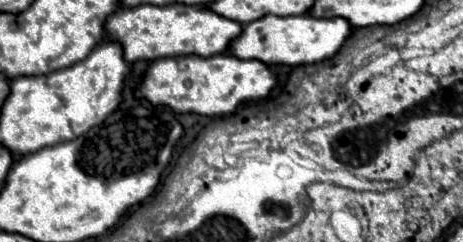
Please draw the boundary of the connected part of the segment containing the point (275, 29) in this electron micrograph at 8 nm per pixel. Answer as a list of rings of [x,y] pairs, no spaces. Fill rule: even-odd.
[[[263,16],[243,26],[243,32],[229,42],[229,52],[241,60],[259,60],[271,64],[313,64],[331,58],[345,38],[351,34],[351,24],[343,18],[311,18],[311,16]]]

